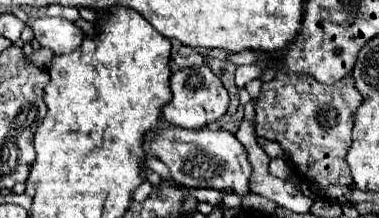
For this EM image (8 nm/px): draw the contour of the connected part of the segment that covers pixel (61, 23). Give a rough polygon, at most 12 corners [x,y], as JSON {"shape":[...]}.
{"shape":[[41,16],[35,40],[55,54],[69,54],[83,32],[65,18]]}

